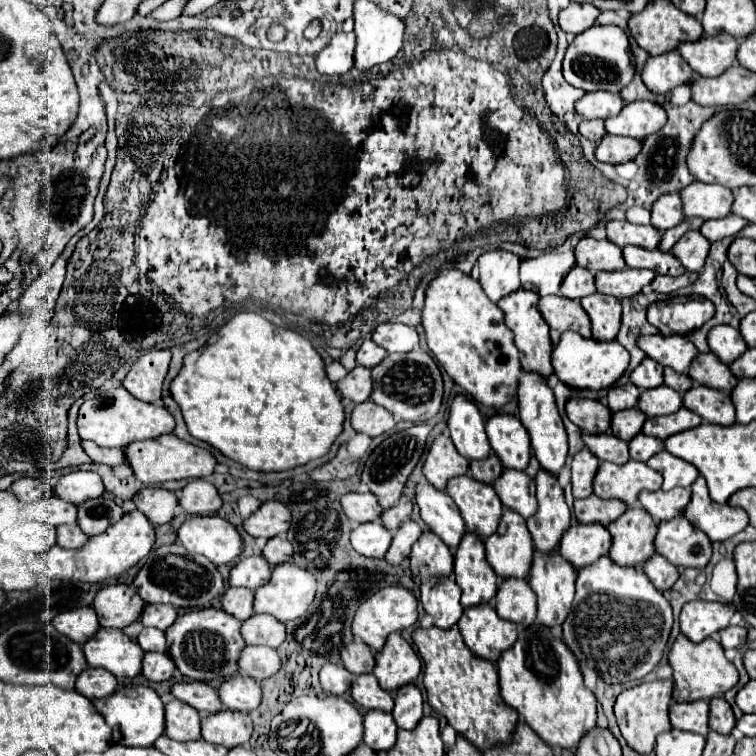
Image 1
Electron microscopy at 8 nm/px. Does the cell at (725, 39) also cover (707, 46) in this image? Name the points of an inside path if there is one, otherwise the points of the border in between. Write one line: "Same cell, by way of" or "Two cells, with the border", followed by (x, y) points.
Same cell, by way of (725, 47)

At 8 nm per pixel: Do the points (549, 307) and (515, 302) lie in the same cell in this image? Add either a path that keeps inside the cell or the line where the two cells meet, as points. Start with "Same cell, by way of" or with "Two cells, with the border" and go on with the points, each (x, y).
Two cells, with the border (541, 296), (540, 301), (538, 301), (538, 309), (549, 325), (553, 345)

